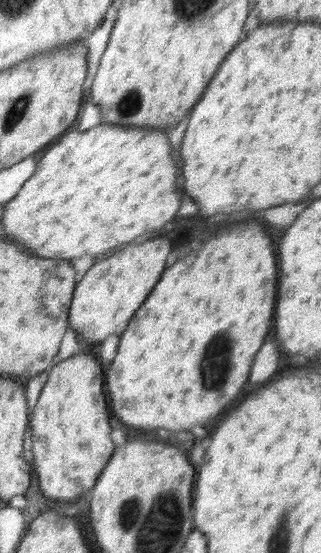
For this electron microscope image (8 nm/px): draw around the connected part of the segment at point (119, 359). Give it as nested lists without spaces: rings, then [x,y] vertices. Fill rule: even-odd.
[[[244,222],[238,226],[228,226],[222,232],[216,234],[214,240],[208,240],[206,244],[200,246],[200,250],[192,250],[186,258],[178,260],[172,268],[168,268],[162,273],[160,280],[152,289],[152,292],[146,297],[144,304],[134,313],[132,320],[128,323],[126,330],[119,336],[117,353],[112,361],[108,372],[104,375],[106,388],[110,392],[112,398],[112,412],[122,424],[132,430],[150,431],[156,428],[164,428],[170,432],[184,432],[190,430],[196,424],[206,426],[212,418],[218,418],[220,414],[224,414],[224,410],[230,410],[244,384],[246,384],[246,376],[250,372],[250,366],[254,362],[254,356],[258,352],[258,348],[264,344],[266,334],[270,330],[272,324],[272,314],[274,314],[274,302],[276,302],[276,258],[274,258],[274,248],[272,248],[272,236],[260,228],[260,224],[256,222]]]

